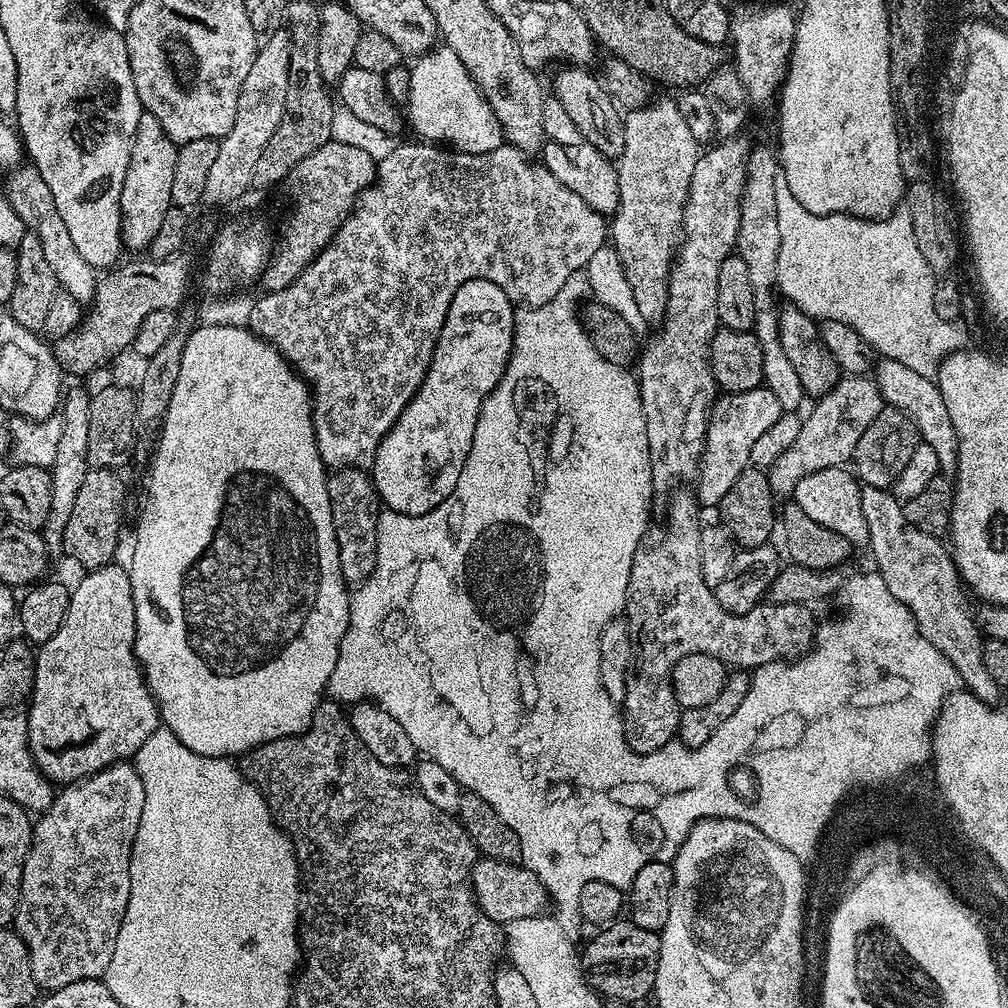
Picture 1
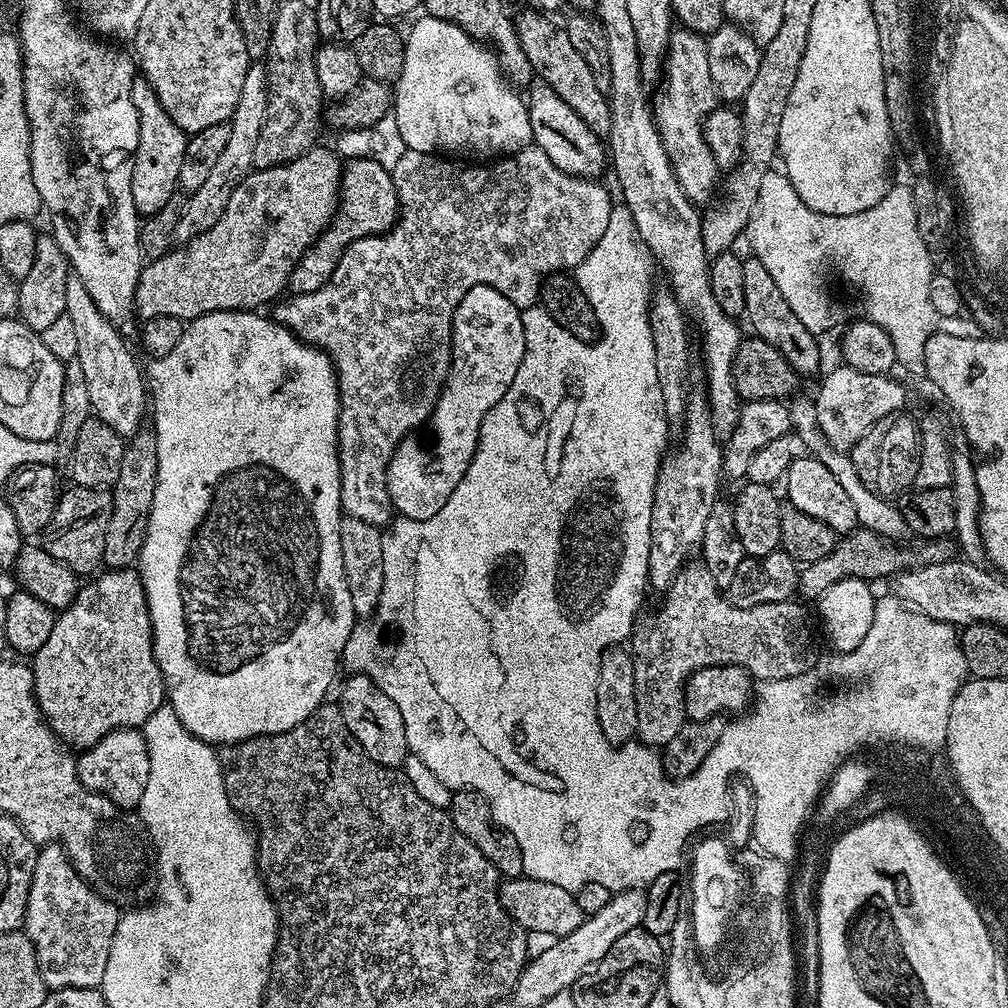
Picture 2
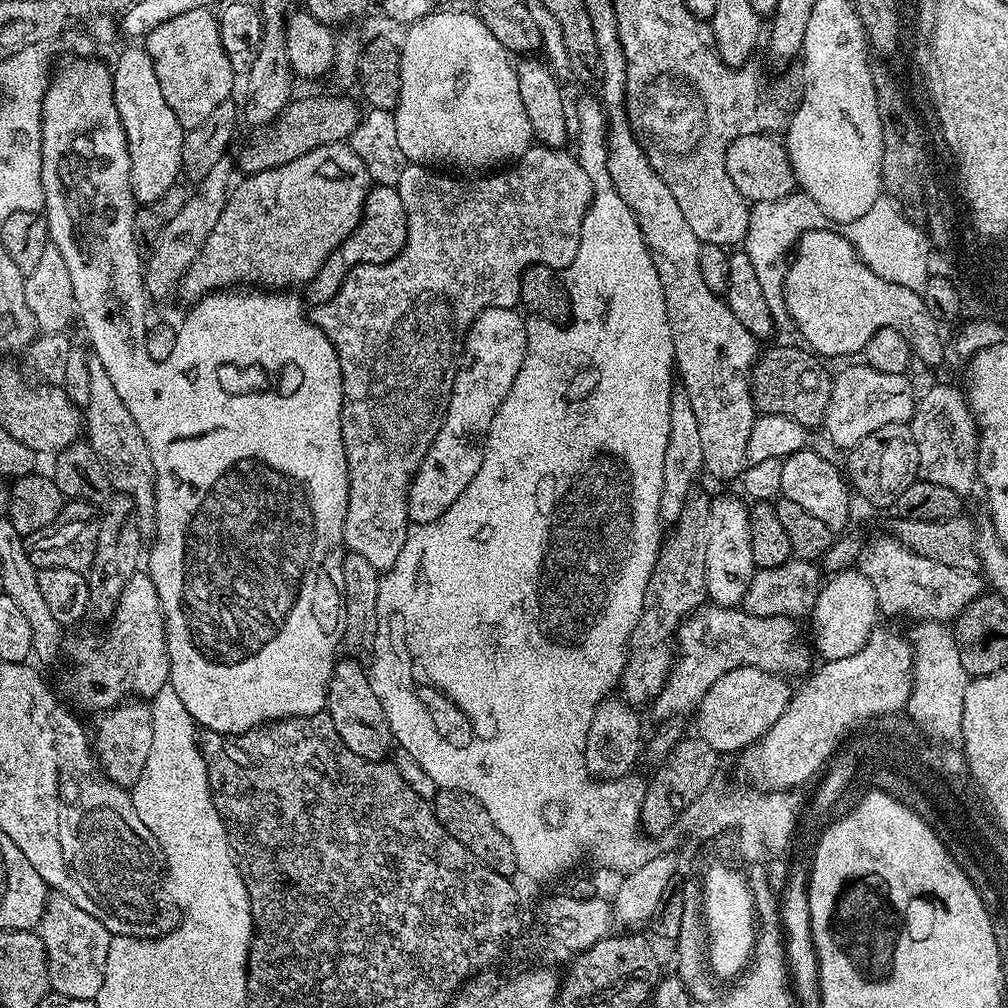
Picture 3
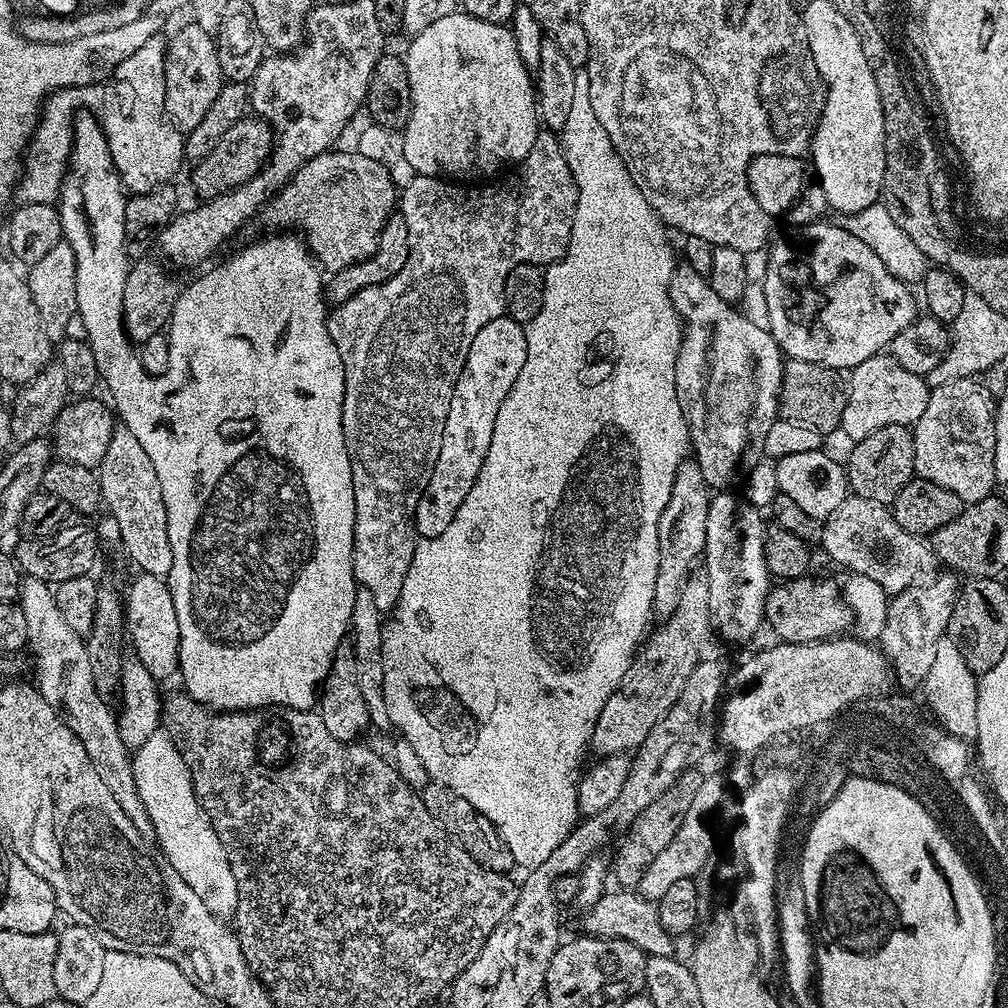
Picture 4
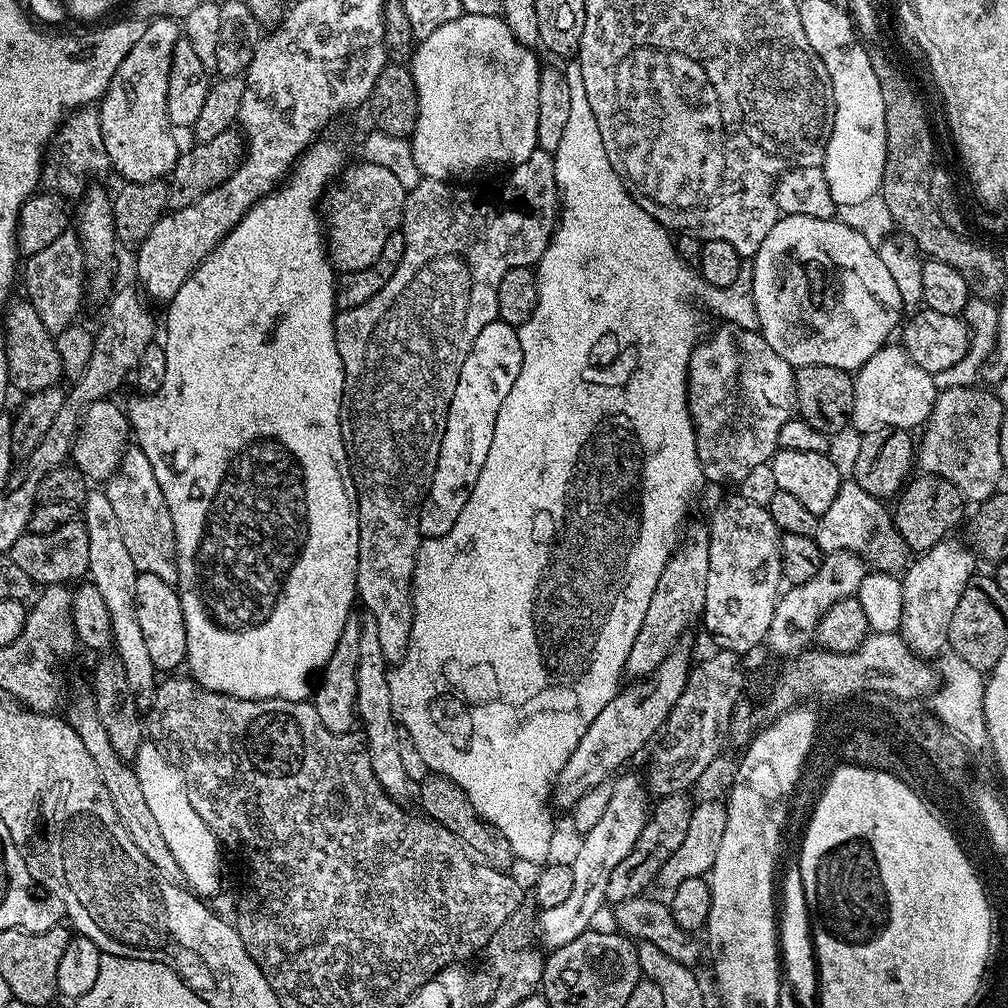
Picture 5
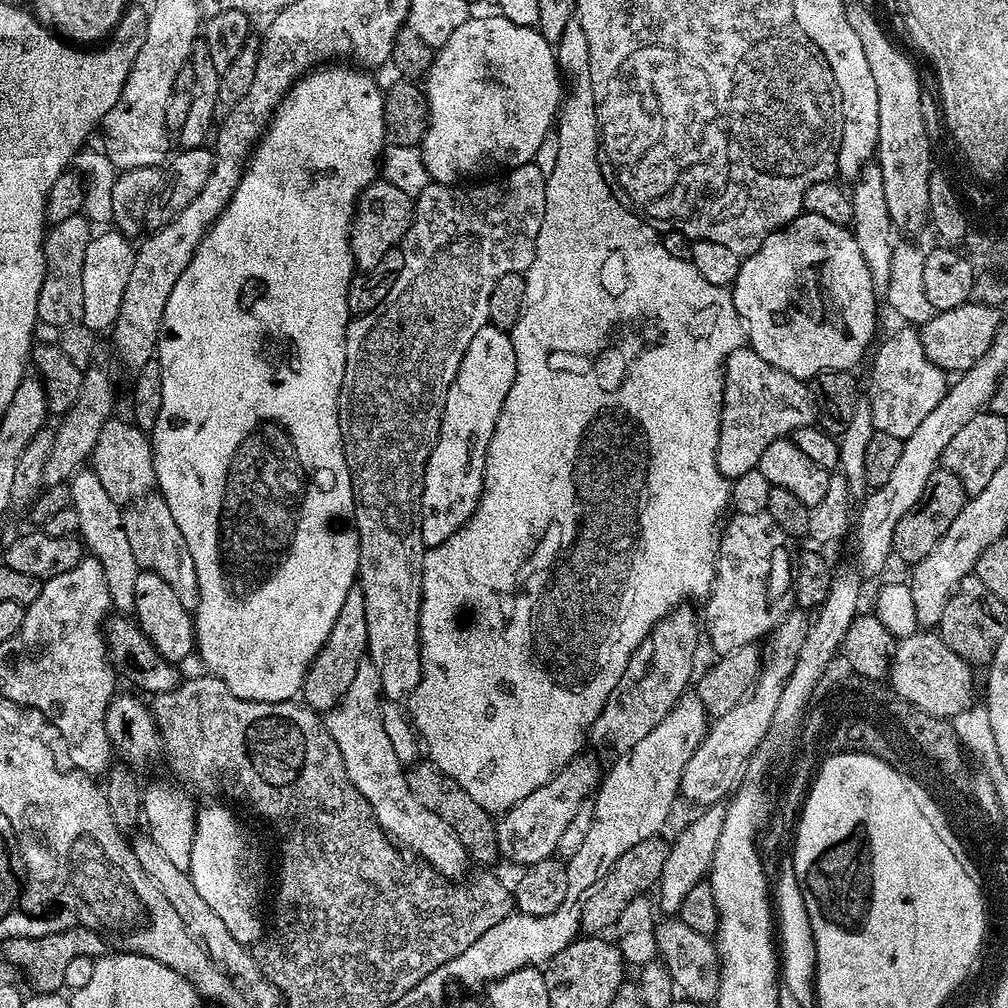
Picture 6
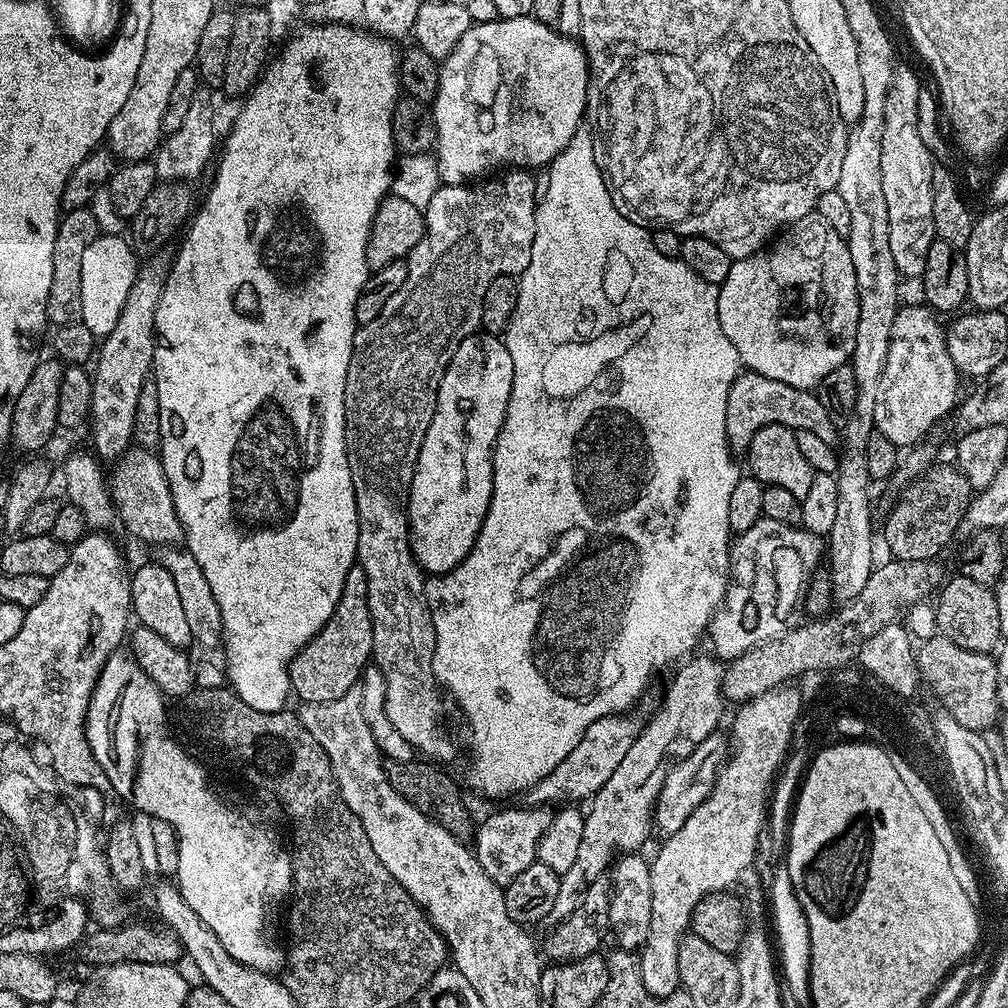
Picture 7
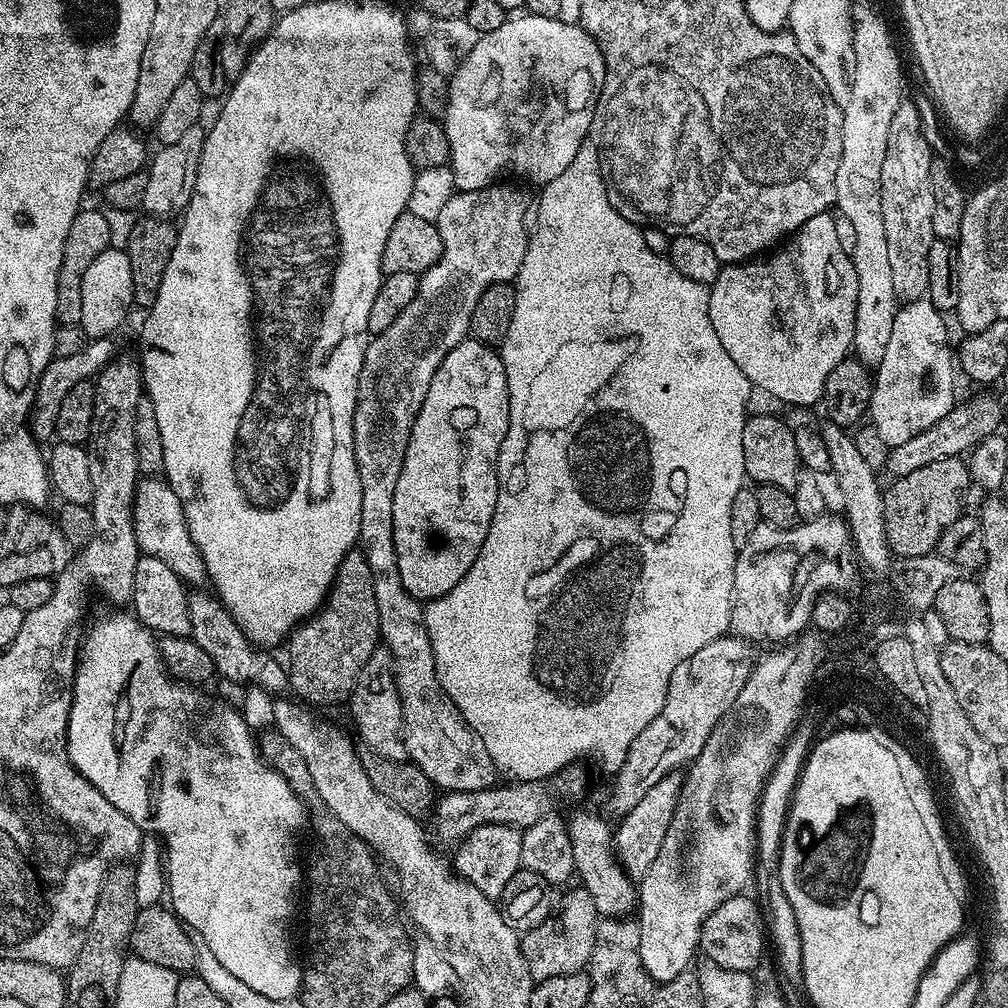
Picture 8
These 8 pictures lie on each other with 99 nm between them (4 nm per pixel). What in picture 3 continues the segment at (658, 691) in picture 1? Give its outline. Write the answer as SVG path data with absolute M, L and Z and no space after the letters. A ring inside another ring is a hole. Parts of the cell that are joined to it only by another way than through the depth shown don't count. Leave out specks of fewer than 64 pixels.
M711 602L697 608L676 631L679 655L675 657L672 673L666 678L662 690L652 700L650 711L653 718L672 720L687 712L688 715L695 713L706 690L710 690L710 686L714 686L722 674L742 666L754 666L777 674L793 672L803 677L813 667L814 649L796 624L799 623L790 616L762 618L739 607L722 608Z

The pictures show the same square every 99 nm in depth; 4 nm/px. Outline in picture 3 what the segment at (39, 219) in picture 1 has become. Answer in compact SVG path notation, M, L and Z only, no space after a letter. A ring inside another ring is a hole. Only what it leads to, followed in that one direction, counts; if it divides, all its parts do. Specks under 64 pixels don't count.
M95 358L89 359L90 366L90 402L86 406L86 439L92 445L105 468L108 469L108 483L117 493L124 493L133 500L135 515L141 529L151 529L156 518L156 475L154 462L150 458L150 450L146 446L144 436L138 430L134 414L126 408L124 396L118 394L116 384L110 382L110 374L106 374L106 366Z

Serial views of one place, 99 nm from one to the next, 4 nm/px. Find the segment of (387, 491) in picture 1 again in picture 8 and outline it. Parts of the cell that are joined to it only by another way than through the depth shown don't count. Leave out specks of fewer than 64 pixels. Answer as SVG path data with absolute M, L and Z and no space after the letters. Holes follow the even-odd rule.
M466 338L446 358L442 358L442 366L434 374L430 382L430 390L426 390L426 398L420 407L420 413L410 434L410 442L406 446L406 458L402 462L402 474L398 474L398 486L394 486L394 542L396 543L396 557L400 567L400 577L408 591L421 602L437 600L445 596L462 580L466 570L474 566L474 558L478 558L478 550L482 550L482 542L486 542L486 534L490 530L490 522L494 518L494 506L498 502L498 474L496 463L502 442L506 438L506 430L510 422L508 409L508 387L506 386L506 370L500 360L500 353L491 344L482 340Z

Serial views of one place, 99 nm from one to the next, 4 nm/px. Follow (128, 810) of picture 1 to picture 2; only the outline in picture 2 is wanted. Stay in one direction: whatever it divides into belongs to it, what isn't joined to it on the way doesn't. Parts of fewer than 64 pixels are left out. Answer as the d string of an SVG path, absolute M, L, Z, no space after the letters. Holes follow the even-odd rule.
M120 728L117 732L106 734L93 748L85 748L76 756L76 773L82 787L110 798L110 802L114 802L121 810L135 809L142 798L142 790L146 790L146 778L150 774L150 758L143 731ZM45 844L37 851L22 931L34 946L38 958L38 970L42 974L44 985L49 990L99 988L102 974L106 974L106 958L110 958L110 942L114 942L114 934L118 930L122 912L92 888L95 887L77 874L68 858L68 853L59 844Z

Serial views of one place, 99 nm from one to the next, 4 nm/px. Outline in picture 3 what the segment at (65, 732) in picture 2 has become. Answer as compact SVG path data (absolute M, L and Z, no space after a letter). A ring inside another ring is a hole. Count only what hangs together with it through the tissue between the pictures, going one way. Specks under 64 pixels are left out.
M137 570L126 582L126 590L122 590L122 598L118 598L118 606L107 624L108 632L102 636L88 632L66 648L74 668L70 680L74 700L95 714L103 714L129 697L150 698L170 683L164 611L147 571Z

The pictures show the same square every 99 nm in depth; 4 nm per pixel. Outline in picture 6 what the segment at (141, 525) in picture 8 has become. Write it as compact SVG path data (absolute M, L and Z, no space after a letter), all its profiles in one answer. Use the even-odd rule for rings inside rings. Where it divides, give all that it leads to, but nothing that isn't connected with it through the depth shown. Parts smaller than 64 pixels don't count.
M109 418L98 434L98 442L90 457L90 468L98 474L98 482L114 502L127 506L151 493L156 488L152 461L152 441L135 423Z

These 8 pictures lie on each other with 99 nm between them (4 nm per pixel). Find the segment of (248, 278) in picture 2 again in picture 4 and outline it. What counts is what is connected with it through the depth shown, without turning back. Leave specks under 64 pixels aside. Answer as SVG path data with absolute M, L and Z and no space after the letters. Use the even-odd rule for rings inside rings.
M329 150L310 158L310 162L303 164L279 192L273 192L272 199L262 209L262 217L272 227L269 229L295 230L303 234L312 259L328 274L373 256L380 249L380 235L386 222L398 208L397 186L382 162L374 162L374 158L366 158L366 154L358 150L336 151Z

